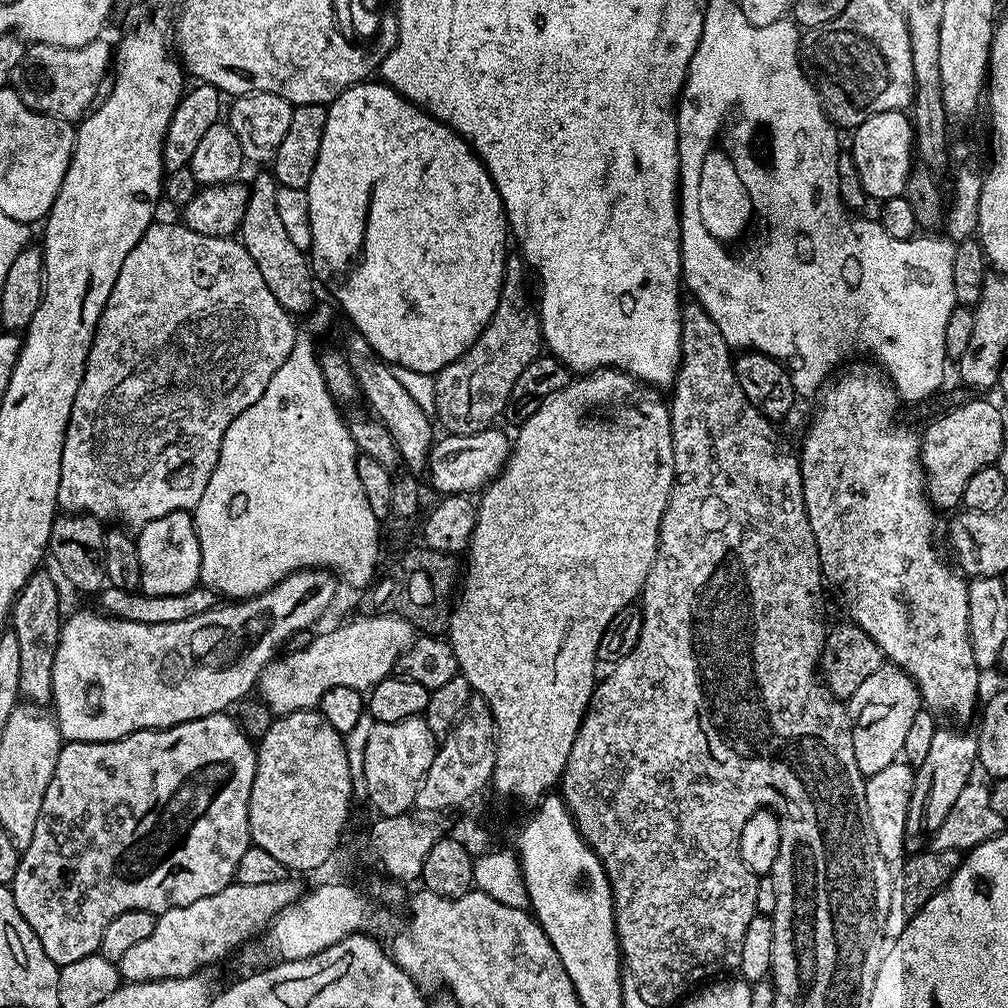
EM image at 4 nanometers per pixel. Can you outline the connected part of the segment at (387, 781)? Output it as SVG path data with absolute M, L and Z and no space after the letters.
M419 716L402 722L373 723L364 755L367 803L372 803L380 816L405 815L415 805L420 783L426 770L430 770L430 762L434 762L437 747L437 737Z

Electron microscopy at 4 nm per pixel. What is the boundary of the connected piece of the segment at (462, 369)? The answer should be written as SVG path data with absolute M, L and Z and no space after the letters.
M520 258L509 259L508 263L504 265L504 285L502 286L502 290L500 291L500 297L498 298L498 306L496 307L496 309L494 310L494 314L490 318L490 322L486 325L486 327L484 327L480 337L477 338L475 340L475 342L473 342L471 344L471 346L469 348L467 348L466 351L463 352L463 354L461 356L459 356L459 358L457 360L455 360L454 362L450 362L445 368L442 369L442 371L435 373L434 379L436 382L436 411L434 413L434 416L435 416L435 419L438 421L438 424L439 424L438 419L440 419L440 424L442 427L444 427L443 431L447 434L450 434L450 435L472 435L472 434L478 434L479 431L485 431L488 428L493 427L493 425L495 425L497 423L496 415L498 415L499 412L501 415L501 413L503 413L505 411L505 409L507 409L508 400L512 396L512 391L514 390L514 382L518 382L518 374L522 374L522 370L526 370L526 366L530 366L530 362L534 362L534 358L538 355L541 355L542 337L540 334L540 314L539 314L539 311L537 311L537 309L534 307L533 297L532 297L532 300L530 297L528 297L528 288L526 285L524 285L524 272L526 273L526 265L525 265L523 259L520 259Z

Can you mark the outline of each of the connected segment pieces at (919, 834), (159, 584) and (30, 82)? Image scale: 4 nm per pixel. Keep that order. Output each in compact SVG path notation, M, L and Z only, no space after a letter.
M937 727L926 759L914 769L914 790L910 794L910 810L906 810L905 853L915 854L929 843L932 833L946 822L946 814L950 814L958 794L973 779L972 771L977 768L976 736L956 728Z
M191 511L171 512L162 518L154 518L135 537L138 546L138 562L142 566L140 592L145 596L169 596L186 594L200 584L200 543L196 533L196 521Z
M101 38L77 48L29 43L25 47L22 62L18 62L18 70L14 70L11 87L16 89L22 102L26 102L26 106L35 112L46 112L61 120L79 122L97 103L105 87L104 79L107 76L109 79L114 64L114 48L106 40Z

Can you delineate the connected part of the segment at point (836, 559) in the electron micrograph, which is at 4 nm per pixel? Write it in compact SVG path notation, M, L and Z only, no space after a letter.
M852 368L845 376L837 375L823 389L820 400L820 417L812 424L812 429L804 436L804 445L798 451L800 473L802 474L802 486L804 487L804 505L806 514L810 518L810 526L814 530L814 538L820 555L820 570L825 581L840 587L848 608L852 611L851 623L856 624L882 650L885 661L896 664L916 683L916 689L920 692L923 707L937 717L953 716L956 720L968 720L972 715L977 715L976 699L980 696L980 676L982 669L974 662L974 650L970 650L970 606L968 605L969 581L959 571L950 567L949 561L940 557L936 549L936 515L937 509L928 499L924 468L920 465L920 438L921 433L907 428L904 424L897 424L896 404L898 397L895 388L883 375L875 376L872 372L863 372L860 368Z

